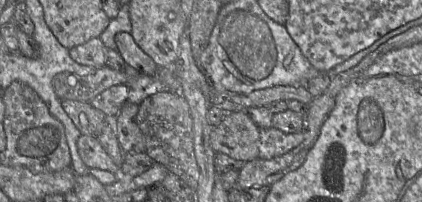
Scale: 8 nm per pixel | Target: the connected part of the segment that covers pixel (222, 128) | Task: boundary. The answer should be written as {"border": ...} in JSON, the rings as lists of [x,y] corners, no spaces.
{"border":[[[246,111],[231,112],[217,126],[211,128],[210,145],[214,152],[226,154],[243,162],[250,162],[259,155],[260,128]]]}

